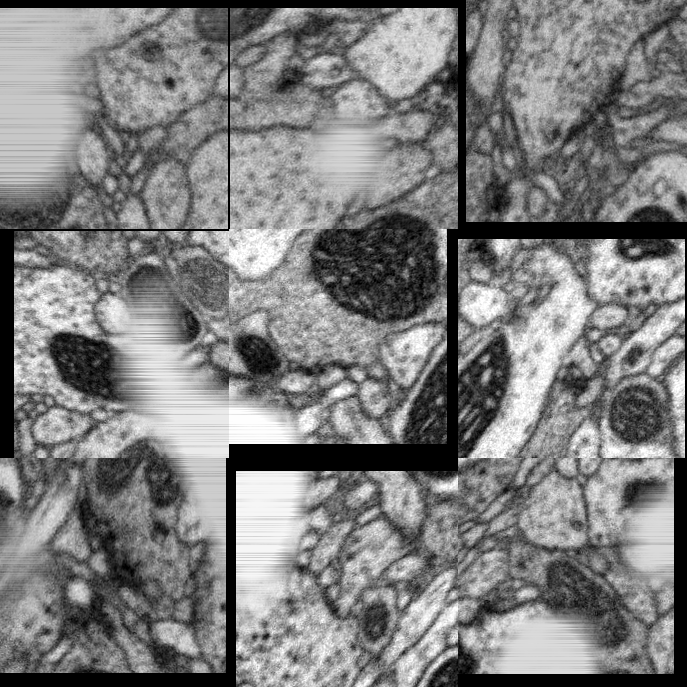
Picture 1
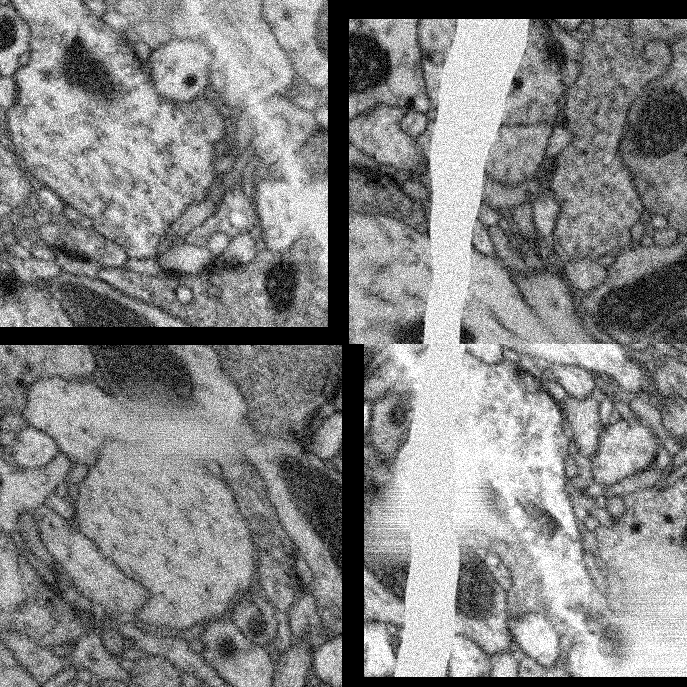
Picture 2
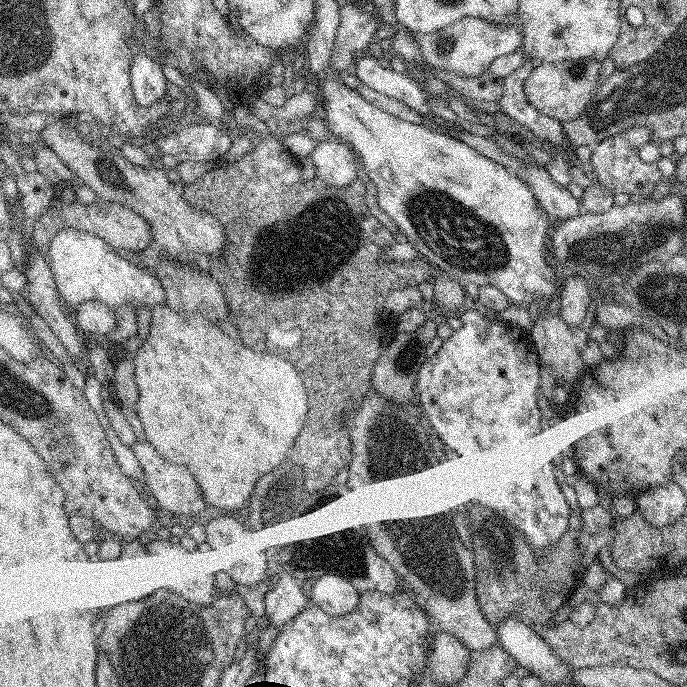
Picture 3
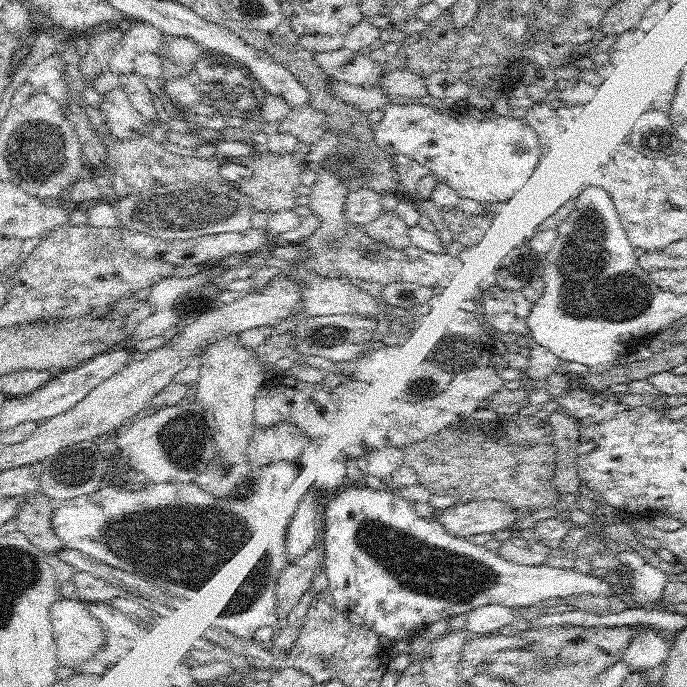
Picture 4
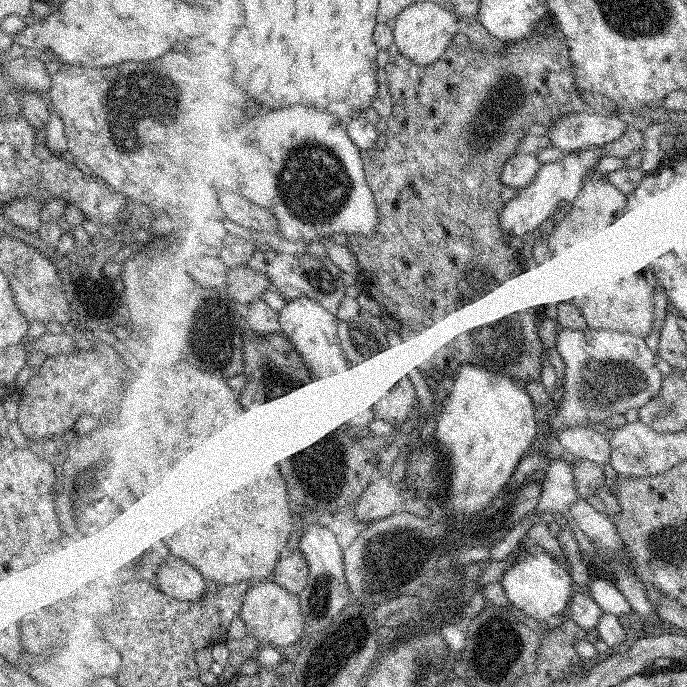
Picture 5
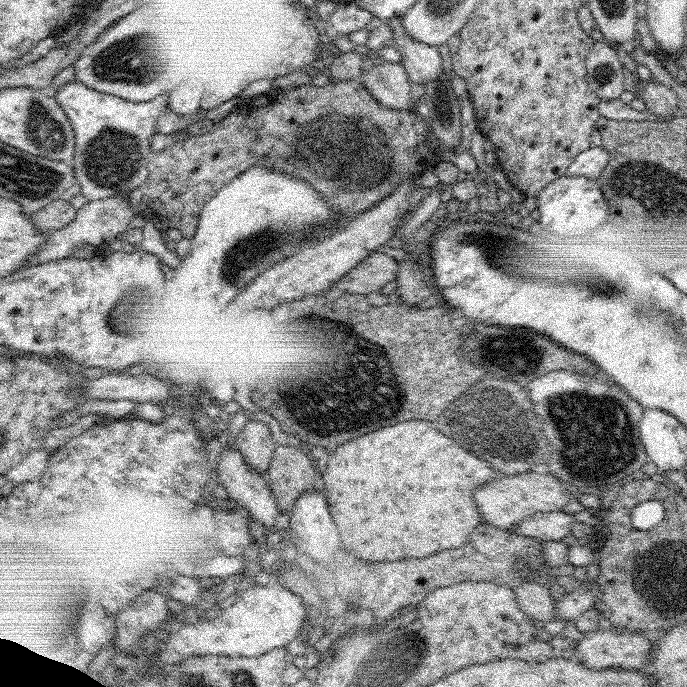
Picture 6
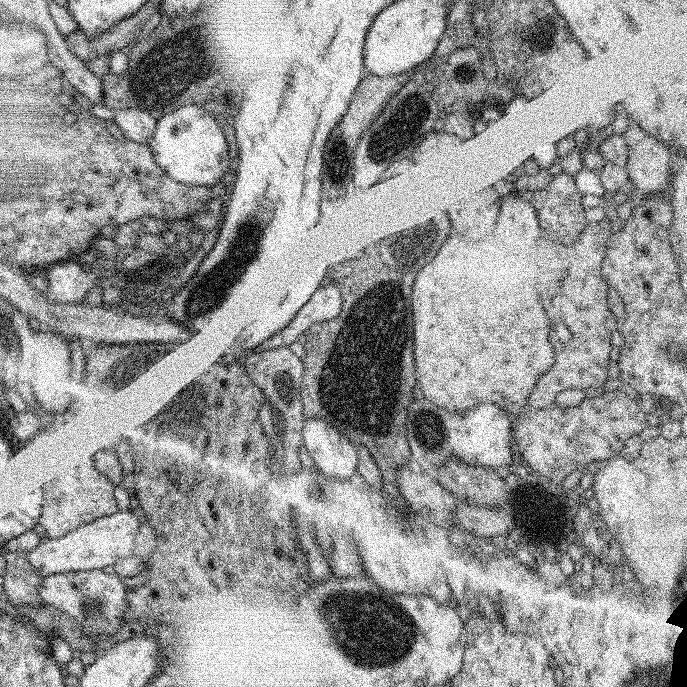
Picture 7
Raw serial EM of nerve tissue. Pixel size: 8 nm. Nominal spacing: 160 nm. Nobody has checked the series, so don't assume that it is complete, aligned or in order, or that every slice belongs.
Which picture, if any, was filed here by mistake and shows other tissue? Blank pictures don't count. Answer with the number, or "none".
4

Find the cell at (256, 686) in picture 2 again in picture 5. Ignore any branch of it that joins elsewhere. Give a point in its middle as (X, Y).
(179, 578)

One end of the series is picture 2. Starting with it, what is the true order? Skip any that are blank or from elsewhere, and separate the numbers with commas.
2, 3, 1, 6, 7, 5

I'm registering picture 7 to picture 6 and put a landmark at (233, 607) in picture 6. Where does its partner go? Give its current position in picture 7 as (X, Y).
(593, 498)

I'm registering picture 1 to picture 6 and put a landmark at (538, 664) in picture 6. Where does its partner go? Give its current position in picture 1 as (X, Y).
(102, 42)

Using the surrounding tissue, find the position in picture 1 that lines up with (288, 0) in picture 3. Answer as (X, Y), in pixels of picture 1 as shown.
(664, 256)

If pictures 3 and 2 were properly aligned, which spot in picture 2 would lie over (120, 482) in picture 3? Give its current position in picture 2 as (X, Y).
(71, 605)

